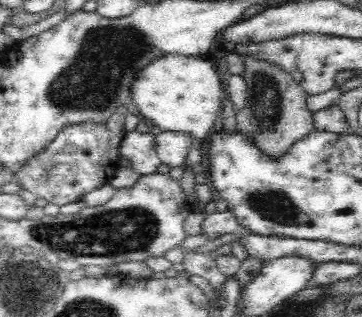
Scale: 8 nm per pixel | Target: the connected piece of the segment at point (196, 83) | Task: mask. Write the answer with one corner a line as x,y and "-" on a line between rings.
166,54
148,63
132,81
130,106
136,114
150,119
162,132
189,133
205,140
211,133
224,91
223,77
205,56

